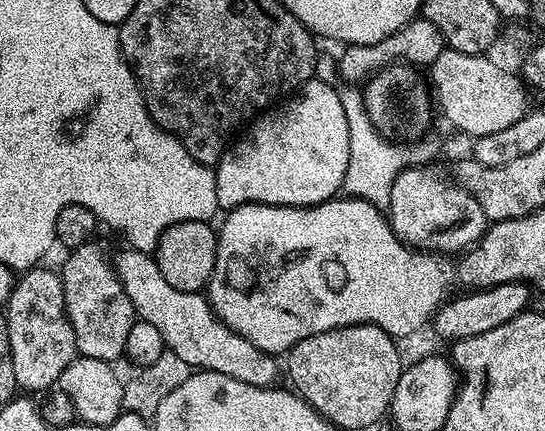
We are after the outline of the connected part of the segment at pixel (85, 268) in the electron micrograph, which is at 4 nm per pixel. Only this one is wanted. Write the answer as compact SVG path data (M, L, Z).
M92 240L70 251L61 265L65 312L73 328L76 351L84 358L114 363L115 358L122 359L127 353L129 328L133 328L137 315L115 275L114 265L97 243Z

